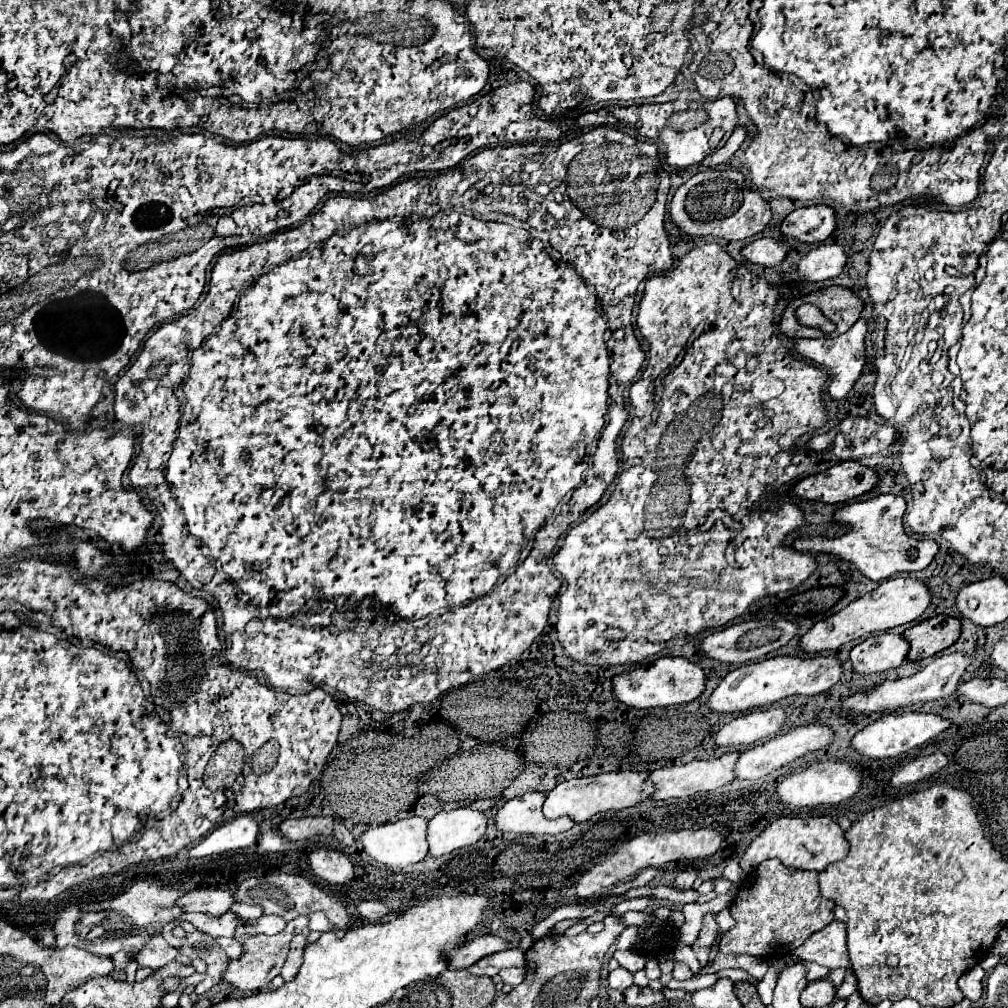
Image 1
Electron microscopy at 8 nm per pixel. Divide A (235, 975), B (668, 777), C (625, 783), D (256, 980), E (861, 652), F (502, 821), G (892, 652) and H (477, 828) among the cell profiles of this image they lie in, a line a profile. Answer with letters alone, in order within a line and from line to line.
A D
B
C
E G
F
H

